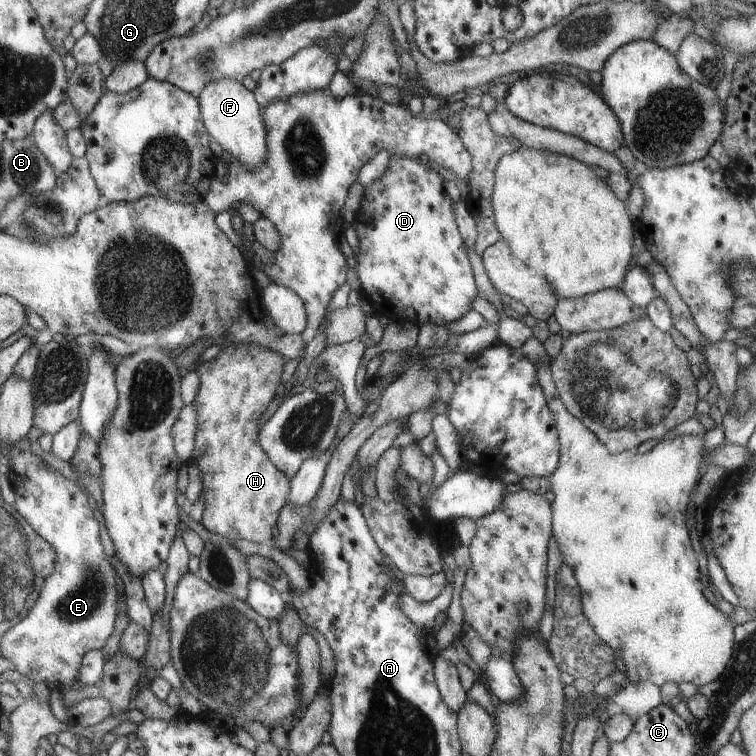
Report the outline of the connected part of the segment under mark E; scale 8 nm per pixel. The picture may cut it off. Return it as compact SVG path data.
M21 439L12 445L2 442L3 460L8 466L5 475L13 487L15 496L13 506L19 510L34 529L51 543L56 554L54 569L46 578L46 585L38 602L21 622L7 632L2 640L2 656L15 664L15 670L29 677L33 682L47 681L59 691L74 686L76 677L81 670L82 656L93 649L101 649L103 642L113 630L115 612L115 576L103 554L99 542L99 524L93 518L93 510L87 502L87 494L59 472L55 472L42 456L31 450L31 440Z

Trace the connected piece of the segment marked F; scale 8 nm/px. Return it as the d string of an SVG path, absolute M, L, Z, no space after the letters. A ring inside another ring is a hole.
M219 77L209 79L199 91L197 99L202 123L212 140L240 165L256 170L266 159L266 125L253 92L245 89L237 79Z

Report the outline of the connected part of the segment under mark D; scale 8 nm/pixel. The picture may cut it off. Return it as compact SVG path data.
M389 155L387 167L380 178L373 180L369 186L364 188L362 201L359 203L352 228L356 232L358 238L358 253L354 254L356 258L356 266L354 270L360 282L360 292L363 297L373 306L373 313L381 315L394 321L409 321L414 325L422 325L426 322L431 324L439 324L445 326L448 322L457 321L461 318L471 306L471 300L475 296L475 284L473 284L473 274L469 268L469 260L465 256L465 248L461 242L460 232L457 232L455 226L456 214L453 214L453 200L445 194L443 190L443 178L440 174L433 172L433 167L424 165L419 158L406 157L405 155Z

